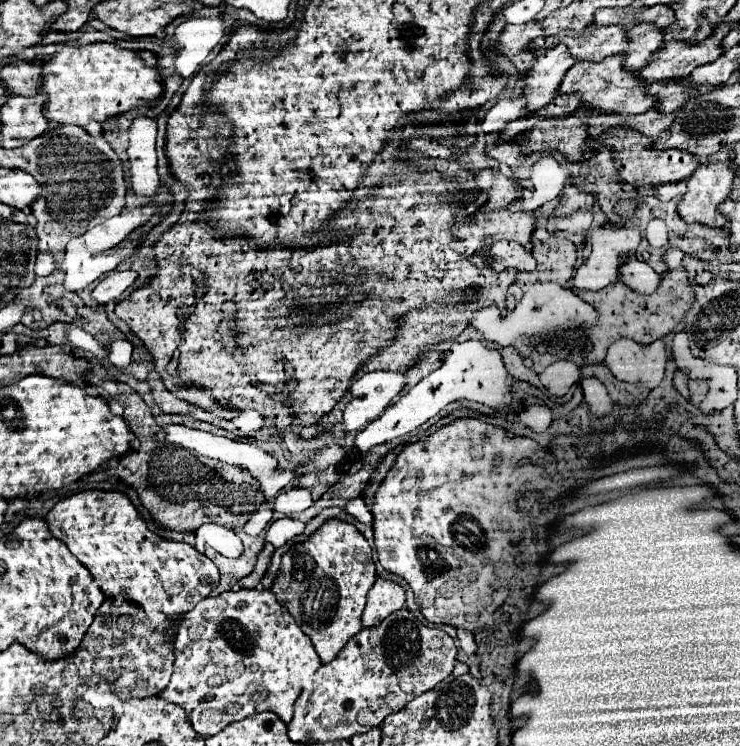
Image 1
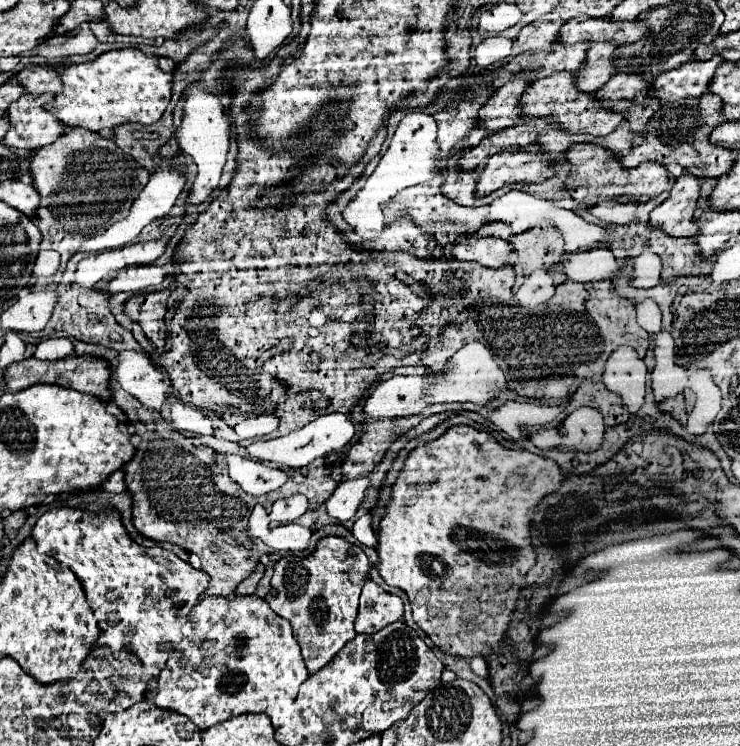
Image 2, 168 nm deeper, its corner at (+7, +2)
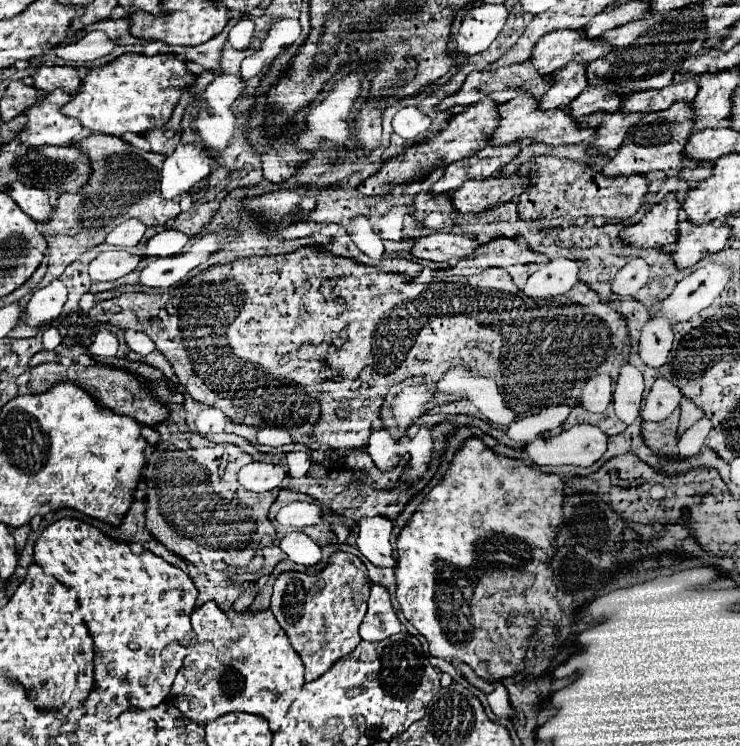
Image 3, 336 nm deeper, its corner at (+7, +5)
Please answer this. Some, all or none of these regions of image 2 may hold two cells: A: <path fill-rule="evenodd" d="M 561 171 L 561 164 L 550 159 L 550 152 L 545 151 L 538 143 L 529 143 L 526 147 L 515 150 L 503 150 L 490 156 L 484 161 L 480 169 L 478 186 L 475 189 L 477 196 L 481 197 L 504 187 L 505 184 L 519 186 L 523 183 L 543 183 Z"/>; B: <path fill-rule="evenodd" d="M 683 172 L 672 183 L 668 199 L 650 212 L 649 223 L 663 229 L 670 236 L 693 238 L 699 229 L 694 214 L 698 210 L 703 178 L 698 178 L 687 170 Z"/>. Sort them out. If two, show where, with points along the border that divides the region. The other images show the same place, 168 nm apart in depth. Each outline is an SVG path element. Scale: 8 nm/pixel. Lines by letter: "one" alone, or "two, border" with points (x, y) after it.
A: one
B: one

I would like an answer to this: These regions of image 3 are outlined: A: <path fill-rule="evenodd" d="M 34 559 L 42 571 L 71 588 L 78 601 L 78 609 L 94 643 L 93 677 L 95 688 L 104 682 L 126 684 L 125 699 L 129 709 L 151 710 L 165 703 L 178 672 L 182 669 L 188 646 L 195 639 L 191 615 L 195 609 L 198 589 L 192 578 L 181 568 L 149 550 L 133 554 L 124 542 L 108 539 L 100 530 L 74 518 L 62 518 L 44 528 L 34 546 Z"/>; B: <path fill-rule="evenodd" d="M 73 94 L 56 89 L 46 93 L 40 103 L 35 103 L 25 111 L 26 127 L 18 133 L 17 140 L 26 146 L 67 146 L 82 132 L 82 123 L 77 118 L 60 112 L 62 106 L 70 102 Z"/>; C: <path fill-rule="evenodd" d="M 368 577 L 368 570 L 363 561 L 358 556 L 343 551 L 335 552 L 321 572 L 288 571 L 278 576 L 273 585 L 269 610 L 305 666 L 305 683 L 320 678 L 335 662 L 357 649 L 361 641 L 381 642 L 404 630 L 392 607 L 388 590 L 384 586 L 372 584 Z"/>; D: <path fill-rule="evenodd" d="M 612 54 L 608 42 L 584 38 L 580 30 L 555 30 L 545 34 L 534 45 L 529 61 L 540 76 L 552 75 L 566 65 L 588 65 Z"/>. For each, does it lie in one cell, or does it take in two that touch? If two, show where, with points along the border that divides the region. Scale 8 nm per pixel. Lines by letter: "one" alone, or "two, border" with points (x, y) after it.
A: one
B: one
C: two, border (372, 584), (366, 600), (366, 610), (358, 628), (362, 640)
D: one

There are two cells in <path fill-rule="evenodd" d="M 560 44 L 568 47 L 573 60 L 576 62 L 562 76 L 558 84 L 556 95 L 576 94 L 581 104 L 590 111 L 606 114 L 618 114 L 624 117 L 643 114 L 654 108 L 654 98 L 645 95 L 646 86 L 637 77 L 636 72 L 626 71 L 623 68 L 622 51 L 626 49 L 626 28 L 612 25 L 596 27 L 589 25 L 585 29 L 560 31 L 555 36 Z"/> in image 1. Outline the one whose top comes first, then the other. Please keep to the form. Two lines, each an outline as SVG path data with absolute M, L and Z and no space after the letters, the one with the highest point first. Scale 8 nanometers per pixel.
M589 25L579 31L568 29L560 31L555 39L568 47L575 62L601 62L608 57L622 54L628 44L626 28L617 25Z
M622 54L608 57L601 62L576 61L562 76L558 84L556 95L576 94L581 99L581 104L590 111L606 114L618 114L624 117L643 114L654 108L654 98L645 95L646 86L637 77L636 72L626 71L623 68Z

